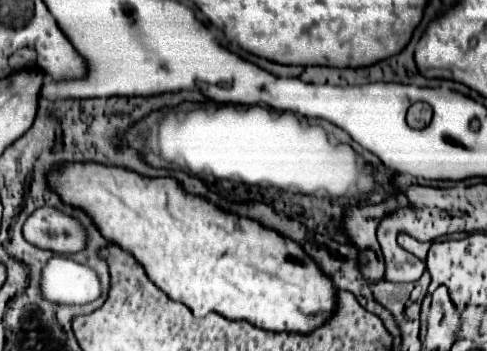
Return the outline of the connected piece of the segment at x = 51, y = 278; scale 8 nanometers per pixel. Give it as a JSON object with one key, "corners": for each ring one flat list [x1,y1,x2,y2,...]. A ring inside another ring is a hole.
{"corners":[[54,255,42,267,40,295,52,305,88,305,102,295,102,285,92,267]]}

